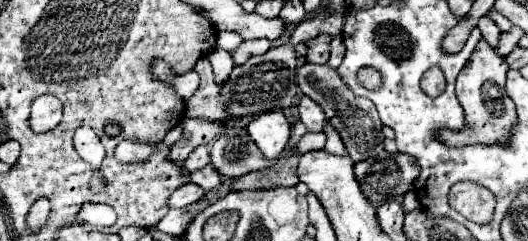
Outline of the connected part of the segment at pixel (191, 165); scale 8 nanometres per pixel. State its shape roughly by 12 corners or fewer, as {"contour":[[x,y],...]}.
{"contour":[[201,144],[183,164],[187,172],[209,164],[209,148]]}

